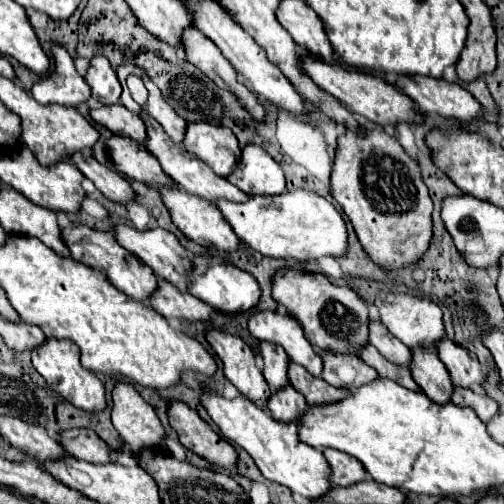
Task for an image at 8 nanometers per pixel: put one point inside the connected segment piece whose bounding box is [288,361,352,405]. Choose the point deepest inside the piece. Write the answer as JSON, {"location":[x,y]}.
{"location":[316,390]}

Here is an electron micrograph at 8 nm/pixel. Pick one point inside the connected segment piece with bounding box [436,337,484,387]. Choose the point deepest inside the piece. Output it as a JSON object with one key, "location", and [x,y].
{"location":[463,366]}

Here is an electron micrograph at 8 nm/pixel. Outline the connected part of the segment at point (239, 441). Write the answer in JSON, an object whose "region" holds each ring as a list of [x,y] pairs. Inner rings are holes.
{"region":[[[200,385],[200,387],[202,387],[200,403],[208,411],[210,419],[220,427],[220,431],[226,439],[230,439],[236,445],[240,445],[242,449],[246,449],[246,453],[254,459],[256,467],[262,471],[262,475],[266,479],[288,487],[294,495],[298,495],[302,499],[312,499],[312,497],[320,497],[324,493],[328,493],[328,489],[332,485],[328,485],[330,469],[328,469],[326,457],[322,455],[322,451],[306,445],[298,439],[296,423],[282,423],[282,421],[272,419],[272,415],[268,411],[260,409],[252,399],[248,399],[244,395],[226,399],[220,393],[208,391],[204,385]]]}

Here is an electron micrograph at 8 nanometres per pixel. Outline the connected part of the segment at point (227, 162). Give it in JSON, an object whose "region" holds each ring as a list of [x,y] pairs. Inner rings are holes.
{"region":[[[188,123],[182,147],[202,159],[220,177],[226,177],[240,159],[240,145],[232,131],[212,123]]]}

